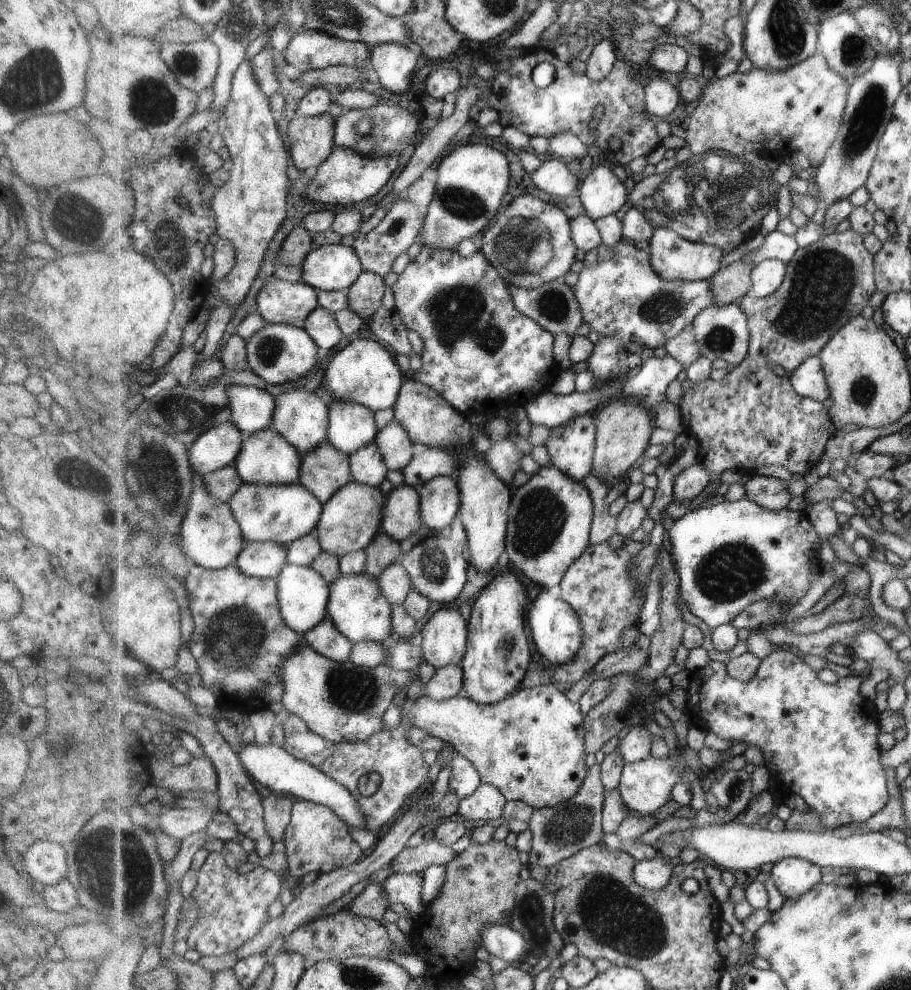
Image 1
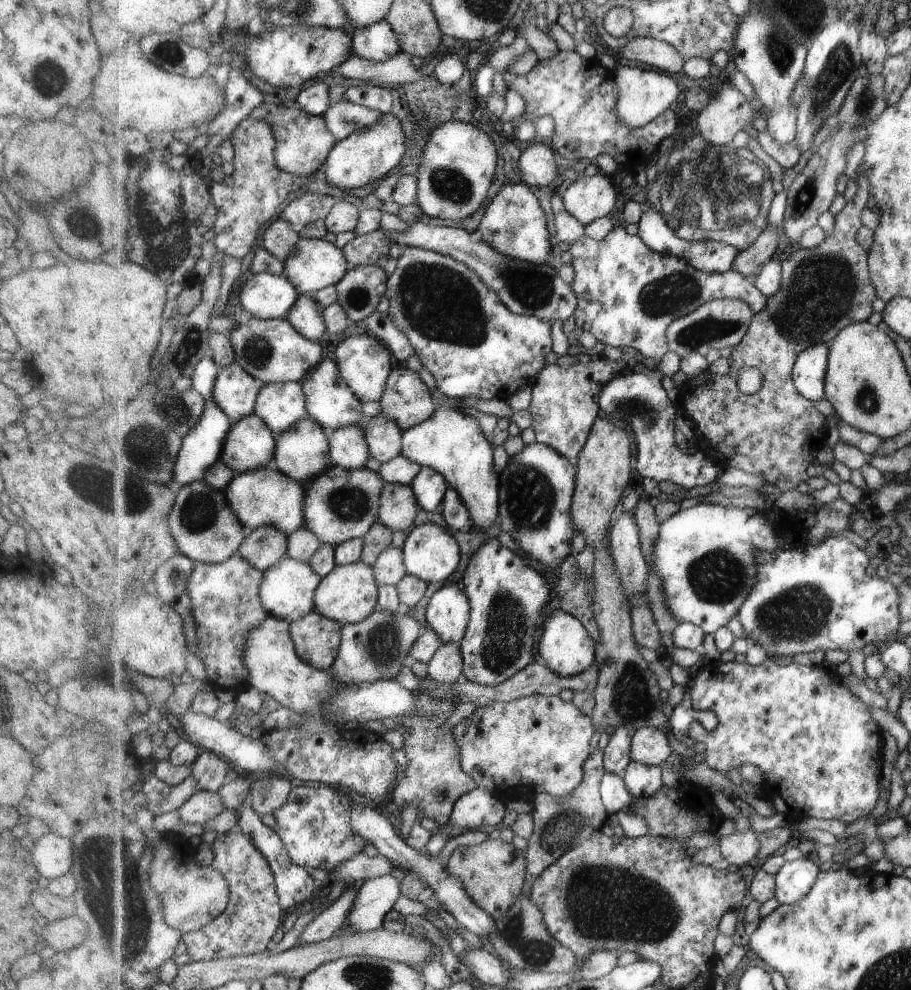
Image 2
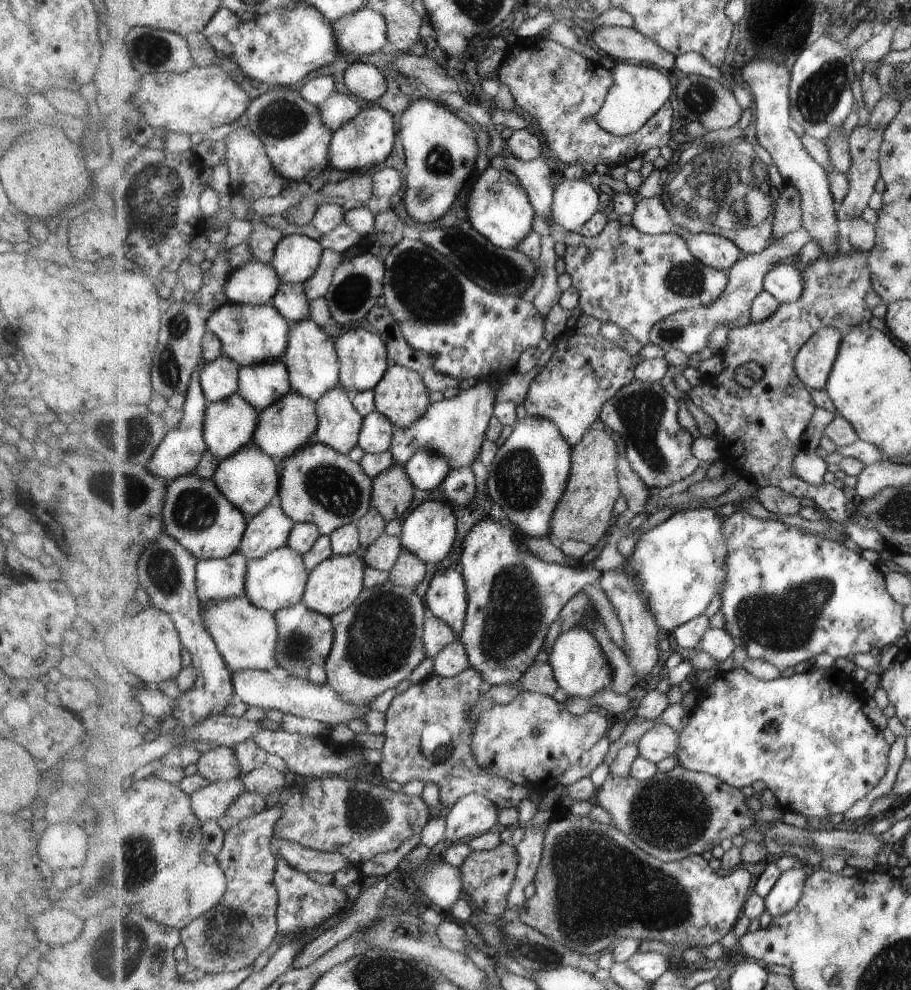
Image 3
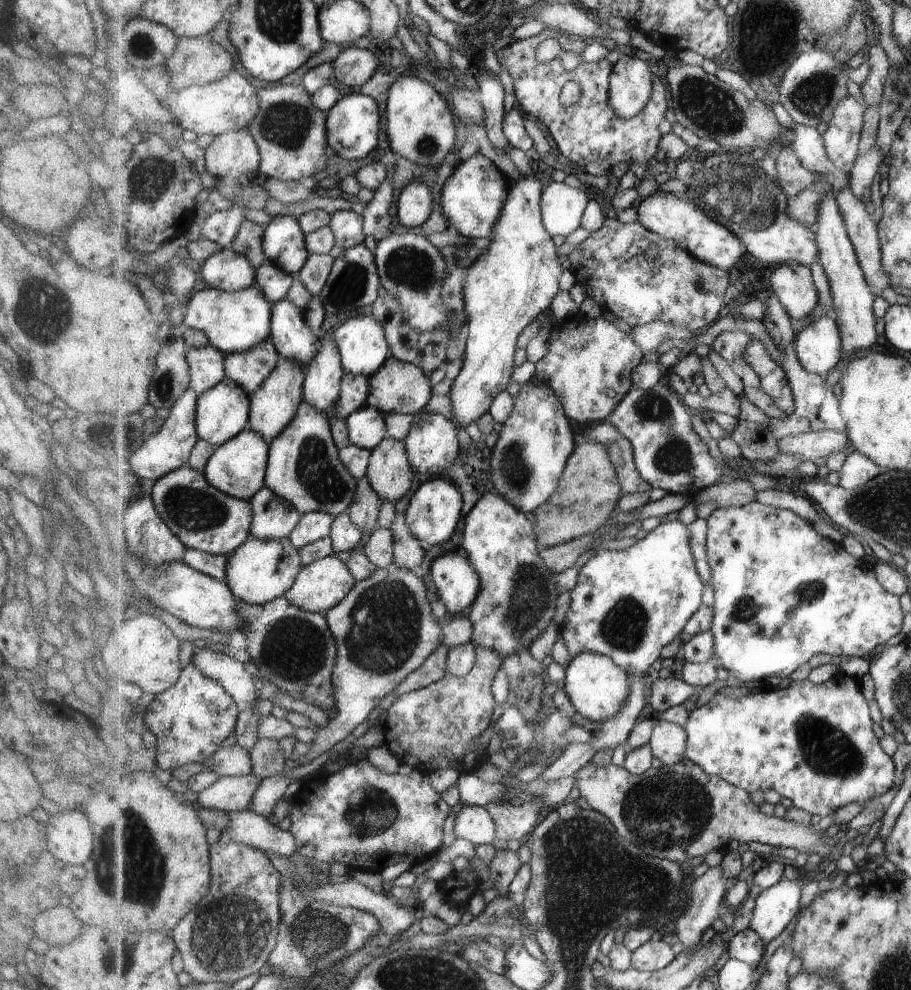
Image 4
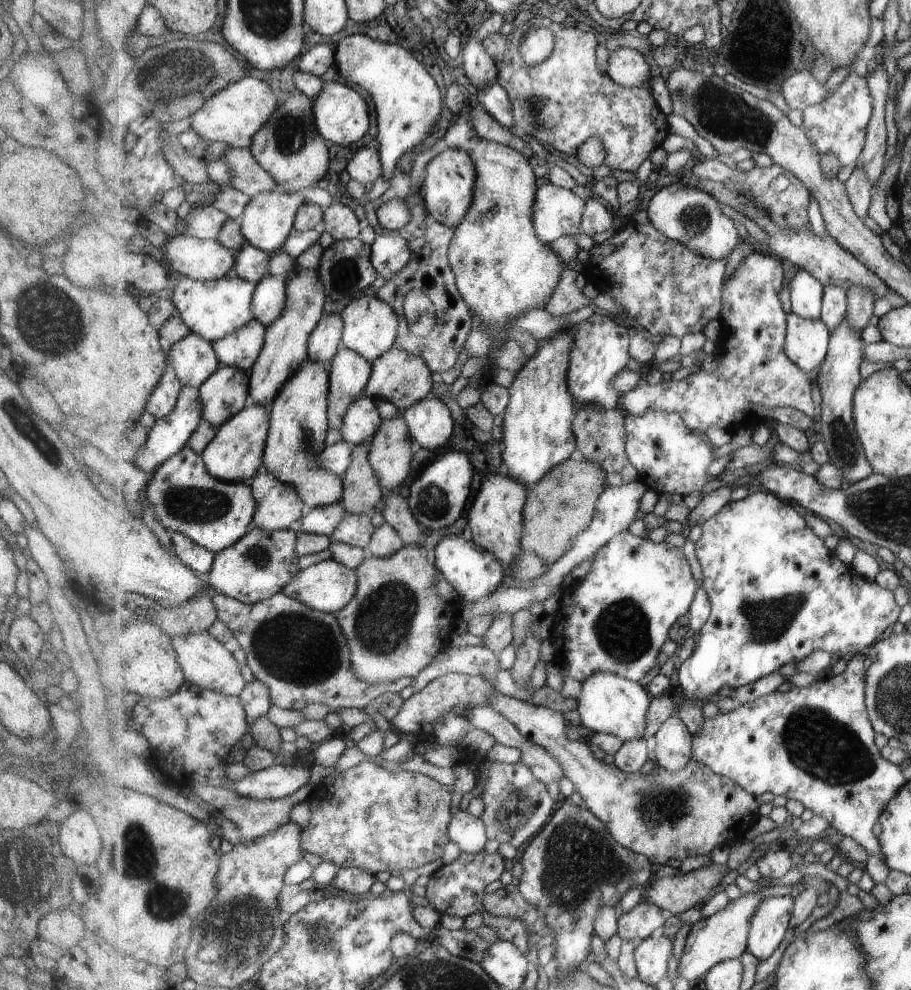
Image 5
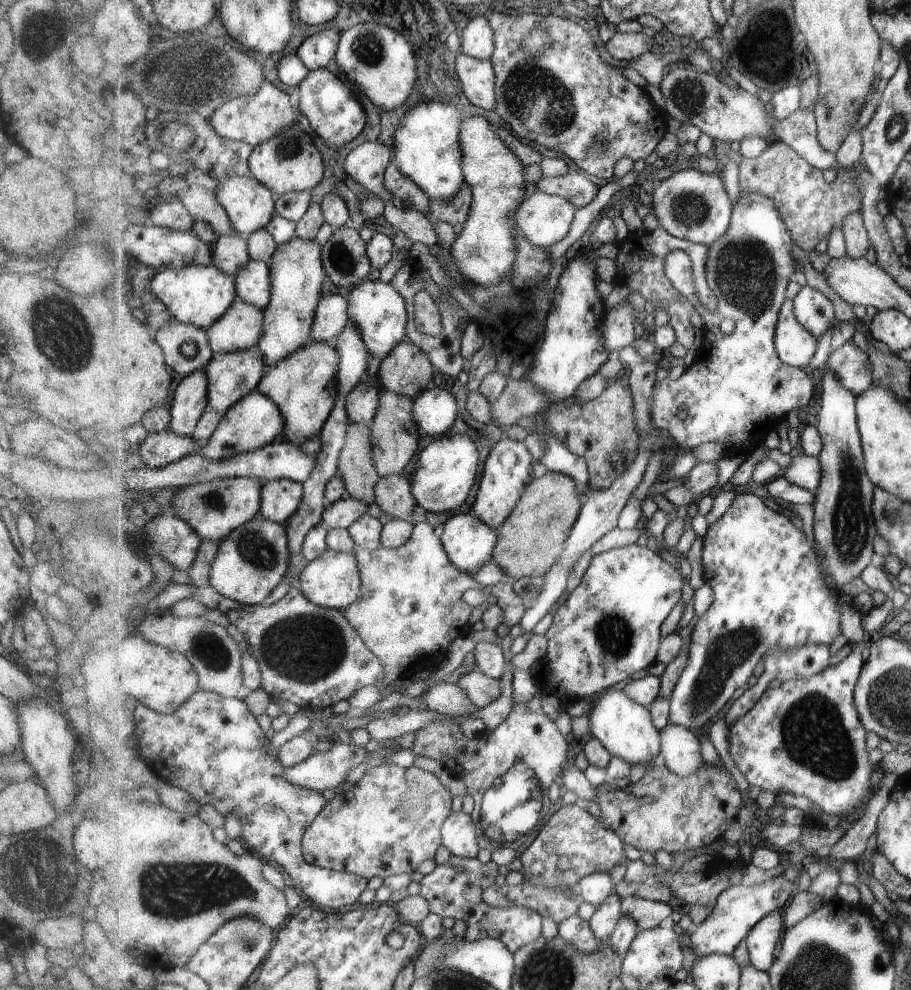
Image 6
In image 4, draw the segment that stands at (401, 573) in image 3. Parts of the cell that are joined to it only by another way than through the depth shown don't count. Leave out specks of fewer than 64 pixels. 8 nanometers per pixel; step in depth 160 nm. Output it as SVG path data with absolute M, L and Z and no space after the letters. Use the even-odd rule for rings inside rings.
M405 512L395 516L390 529L394 534L394 562L399 566L419 570L425 558L426 546L412 533Z

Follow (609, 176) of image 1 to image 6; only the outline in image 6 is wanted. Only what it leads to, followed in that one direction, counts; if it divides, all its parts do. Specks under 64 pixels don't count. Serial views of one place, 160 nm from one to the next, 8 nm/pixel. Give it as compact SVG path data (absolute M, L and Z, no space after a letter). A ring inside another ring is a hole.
M537 191L528 196L516 212L517 228L535 246L547 249L569 234L577 209L559 195Z

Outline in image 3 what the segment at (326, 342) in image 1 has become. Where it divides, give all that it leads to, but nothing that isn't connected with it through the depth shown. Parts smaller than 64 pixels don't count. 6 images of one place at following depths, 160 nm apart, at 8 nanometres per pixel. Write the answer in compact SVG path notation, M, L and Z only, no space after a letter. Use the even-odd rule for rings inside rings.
M282 281L281 290L270 300L279 312L291 323L301 322L310 318L310 300L305 294L305 285L291 284Z

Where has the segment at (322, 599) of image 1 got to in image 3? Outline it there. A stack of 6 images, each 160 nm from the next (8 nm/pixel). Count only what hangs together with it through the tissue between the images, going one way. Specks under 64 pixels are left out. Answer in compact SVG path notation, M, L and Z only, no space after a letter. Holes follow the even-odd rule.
M288 544L270 552L261 558L249 561L249 571L246 578L246 595L258 607L274 613L282 608L301 603L306 594L310 570L307 568L304 556Z

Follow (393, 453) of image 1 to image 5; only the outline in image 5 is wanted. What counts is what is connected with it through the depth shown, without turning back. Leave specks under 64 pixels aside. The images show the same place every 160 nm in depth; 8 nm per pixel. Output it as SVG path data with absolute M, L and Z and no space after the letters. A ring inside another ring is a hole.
M364 393L351 404L344 416L341 426L343 440L352 445L369 443L383 421L377 400Z

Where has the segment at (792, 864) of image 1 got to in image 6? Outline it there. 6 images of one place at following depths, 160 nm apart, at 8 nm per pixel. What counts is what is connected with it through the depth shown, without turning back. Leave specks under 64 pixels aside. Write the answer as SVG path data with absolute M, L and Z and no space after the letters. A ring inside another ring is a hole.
M775 911L763 917L747 935L746 944L751 964L757 970L769 972L775 962L775 948L781 942L783 912Z

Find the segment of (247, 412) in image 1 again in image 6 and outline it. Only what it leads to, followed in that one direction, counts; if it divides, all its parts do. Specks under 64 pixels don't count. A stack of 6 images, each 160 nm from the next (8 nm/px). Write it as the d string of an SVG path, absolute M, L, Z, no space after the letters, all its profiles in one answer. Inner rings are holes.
M175 317L169 324L158 330L155 340L162 346L169 368L179 374L179 379L185 378L195 371L205 371L207 365L214 359L215 352L211 348L208 329L184 323Z

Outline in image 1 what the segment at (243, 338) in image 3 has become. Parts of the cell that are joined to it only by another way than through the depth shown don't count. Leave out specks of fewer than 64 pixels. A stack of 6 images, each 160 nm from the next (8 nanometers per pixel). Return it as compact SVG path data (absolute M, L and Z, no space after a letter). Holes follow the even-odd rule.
M267 323L247 341L247 352L250 370L265 382L282 387L309 376L322 354L305 328L285 323Z

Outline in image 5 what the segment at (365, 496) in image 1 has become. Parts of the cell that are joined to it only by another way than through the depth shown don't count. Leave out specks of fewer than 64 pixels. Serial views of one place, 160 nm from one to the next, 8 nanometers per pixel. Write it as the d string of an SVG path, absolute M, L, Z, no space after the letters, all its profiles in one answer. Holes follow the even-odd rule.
M311 356L291 376L277 400L269 406L270 431L264 451L265 468L282 481L299 489L308 509L341 503L344 480L316 465L315 457L326 447L325 436L331 428L329 420L330 369L325 361Z

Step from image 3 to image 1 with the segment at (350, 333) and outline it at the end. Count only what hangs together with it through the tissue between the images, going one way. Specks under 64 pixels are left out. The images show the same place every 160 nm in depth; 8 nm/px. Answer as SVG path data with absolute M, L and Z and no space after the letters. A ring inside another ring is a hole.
M371 337L355 339L338 351L330 360L324 380L316 383L319 392L329 401L346 400L369 407L373 412L394 408L406 374L397 366L393 354Z

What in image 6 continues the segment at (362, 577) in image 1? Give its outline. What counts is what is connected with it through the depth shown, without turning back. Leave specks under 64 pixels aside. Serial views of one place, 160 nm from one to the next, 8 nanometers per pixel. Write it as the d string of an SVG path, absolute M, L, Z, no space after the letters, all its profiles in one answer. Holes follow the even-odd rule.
M328 548L323 554L319 555L319 558L306 564L302 570L300 580L297 582L297 586L303 589L304 595L307 595L307 598L312 603L344 612L348 606L351 606L362 595L362 572L356 552L357 549L355 551L338 551Z

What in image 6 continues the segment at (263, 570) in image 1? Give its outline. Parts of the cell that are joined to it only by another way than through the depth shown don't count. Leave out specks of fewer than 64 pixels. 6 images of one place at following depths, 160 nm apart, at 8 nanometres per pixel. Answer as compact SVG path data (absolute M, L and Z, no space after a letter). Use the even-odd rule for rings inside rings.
M289 479L267 481L262 488L260 515L285 525L301 508L303 497L302 482Z

